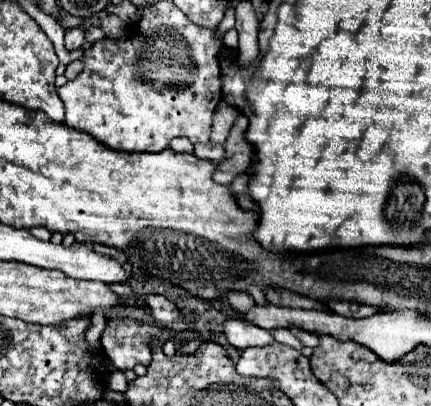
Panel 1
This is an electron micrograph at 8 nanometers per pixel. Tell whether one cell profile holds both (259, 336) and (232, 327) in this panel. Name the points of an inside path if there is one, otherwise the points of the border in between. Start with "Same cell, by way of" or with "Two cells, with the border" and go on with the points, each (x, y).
Same cell, by way of (245, 336)

